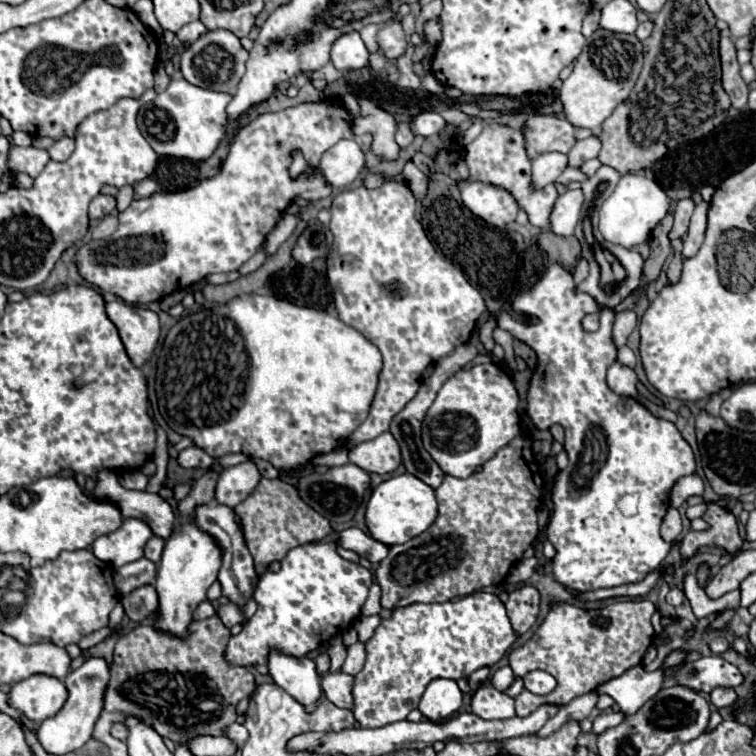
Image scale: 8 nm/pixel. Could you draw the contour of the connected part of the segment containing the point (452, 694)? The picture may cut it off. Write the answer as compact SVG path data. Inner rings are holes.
M435 679L427 685L417 709L431 723L443 723L459 711L461 701L463 701L463 695L455 681Z

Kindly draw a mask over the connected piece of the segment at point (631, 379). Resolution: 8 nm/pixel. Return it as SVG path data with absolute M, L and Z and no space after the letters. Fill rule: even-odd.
M613 363L607 369L607 385L611 391L615 391L617 395L627 395L627 397L635 397L637 395L637 375L633 369L621 365L621 363Z

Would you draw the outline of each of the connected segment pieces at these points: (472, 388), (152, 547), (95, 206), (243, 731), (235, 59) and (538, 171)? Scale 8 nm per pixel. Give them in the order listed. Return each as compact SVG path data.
M497 365L461 369L443 383L423 419L423 447L447 475L469 477L477 465L489 461L521 433L517 405L517 389Z
M151 537L149 541L147 541L147 545L145 545L145 557L149 559L149 561L153 561L153 563L159 563L159 559L161 559L161 553L163 553L163 539L161 537Z
M99 195L97 199L91 201L89 205L89 219L95 221L95 219L101 219L109 213L115 211L115 197L109 197L109 195Z
M235 721L229 729L227 729L227 737L231 737L237 745L243 745L247 741L247 727L243 727L241 721Z
M215 29L215 31L203 33L195 43L191 43L181 53L183 77L193 85L203 87L203 89L211 89L211 91L233 93L239 79L245 73L245 63L247 63L247 51L241 47L239 37L227 29Z
M545 153L537 157L531 165L531 187L541 189L553 183L565 167L567 167L567 155L563 153Z

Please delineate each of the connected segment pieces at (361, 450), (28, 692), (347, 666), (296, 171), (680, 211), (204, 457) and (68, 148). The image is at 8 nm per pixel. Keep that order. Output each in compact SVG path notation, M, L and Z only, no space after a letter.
M383 433L349 451L349 461L367 473L391 473L401 465L401 451L391 433Z
M31 675L15 683L9 691L9 705L21 711L27 719L41 723L53 717L65 703L65 685L49 675Z
M355 643L347 649L347 659L345 659L341 671L347 675L357 675L363 669L363 663L365 663L365 645Z
M291 151L291 165L287 171L289 171L291 179L297 179L299 175L311 175L313 167L307 163L307 159L303 159L301 151Z
M682 199L678 201L673 212L674 223L673 229L669 231L669 239L681 239L689 229L689 219L693 215L695 203L693 199Z
M195 445L183 449L183 451L179 453L177 461L179 461L181 467L187 467L187 469L209 469L209 467L215 463L213 457L209 457L203 449L199 449L199 447L195 447Z
M61 137L51 145L49 155L51 155L53 161L65 161L73 153L73 149L75 149L73 137Z

